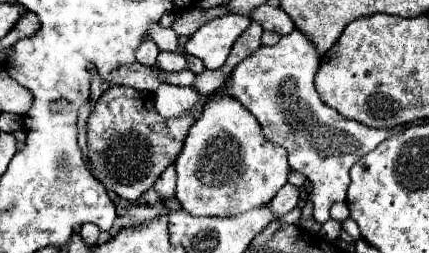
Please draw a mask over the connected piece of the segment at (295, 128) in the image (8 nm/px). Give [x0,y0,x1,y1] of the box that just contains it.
[224,29,402,223]

